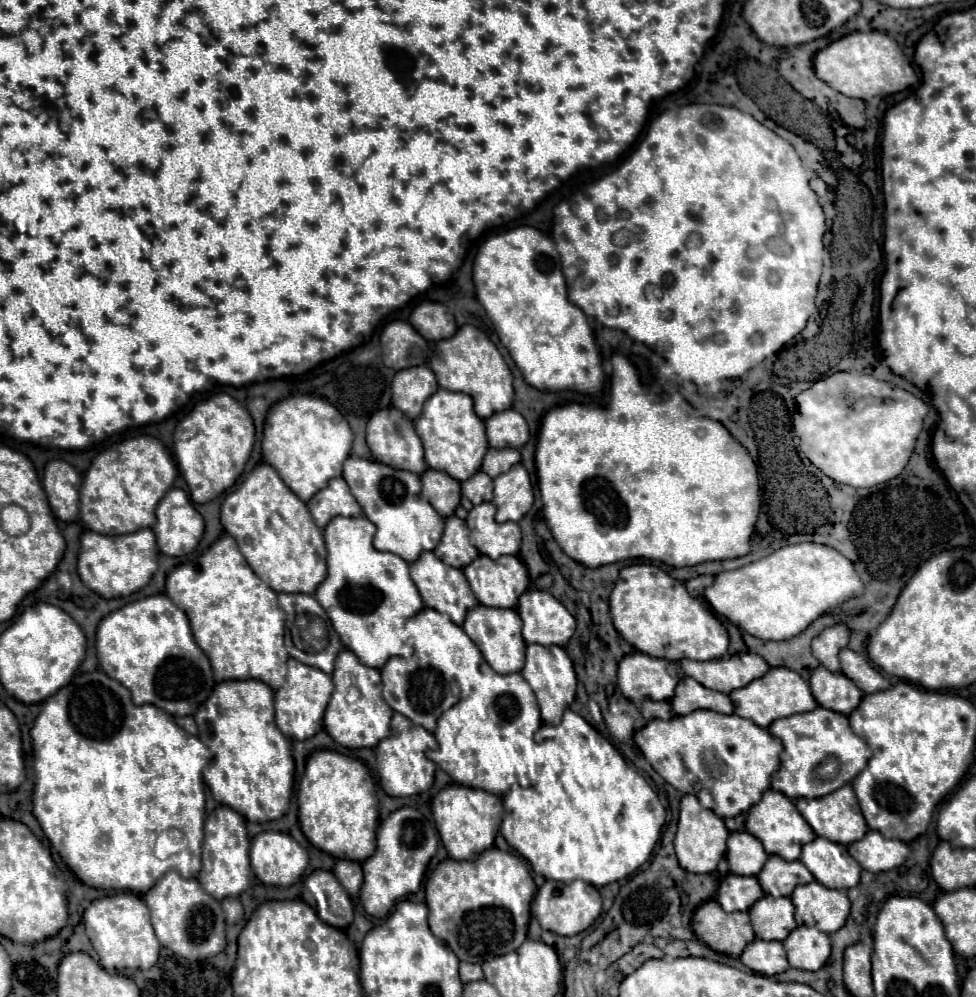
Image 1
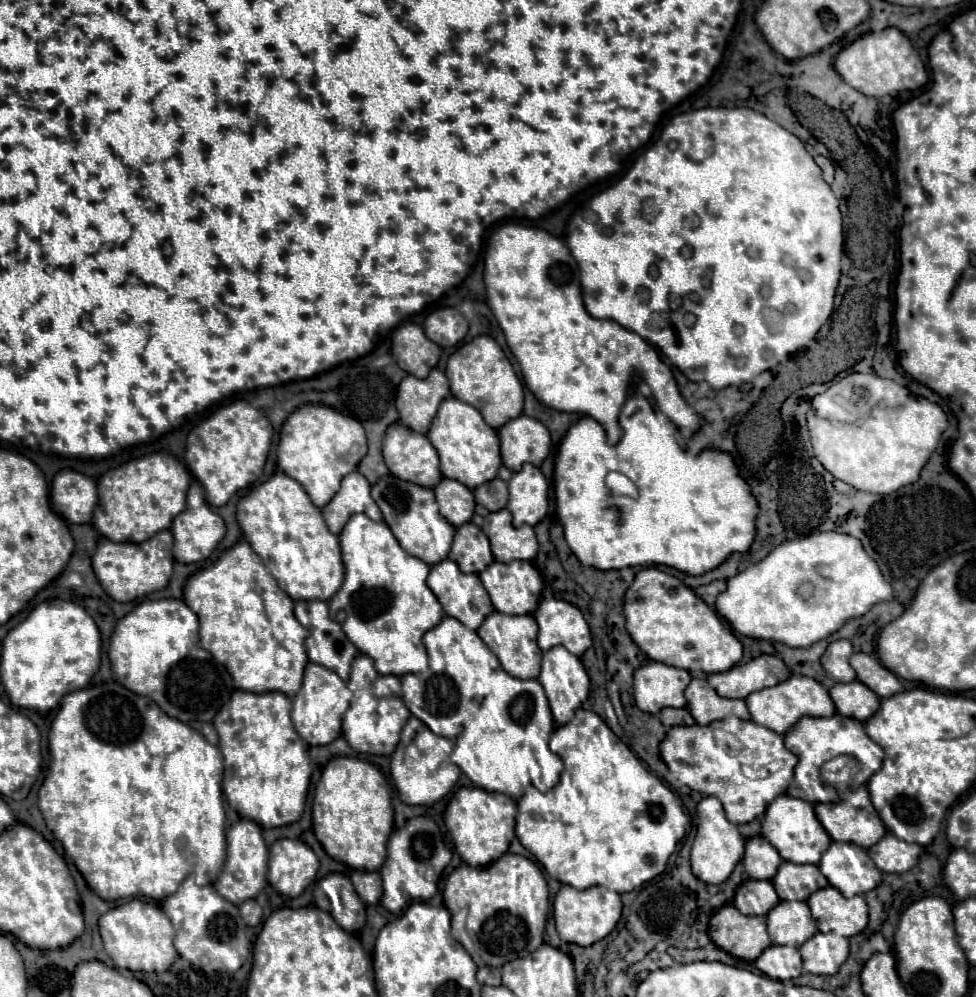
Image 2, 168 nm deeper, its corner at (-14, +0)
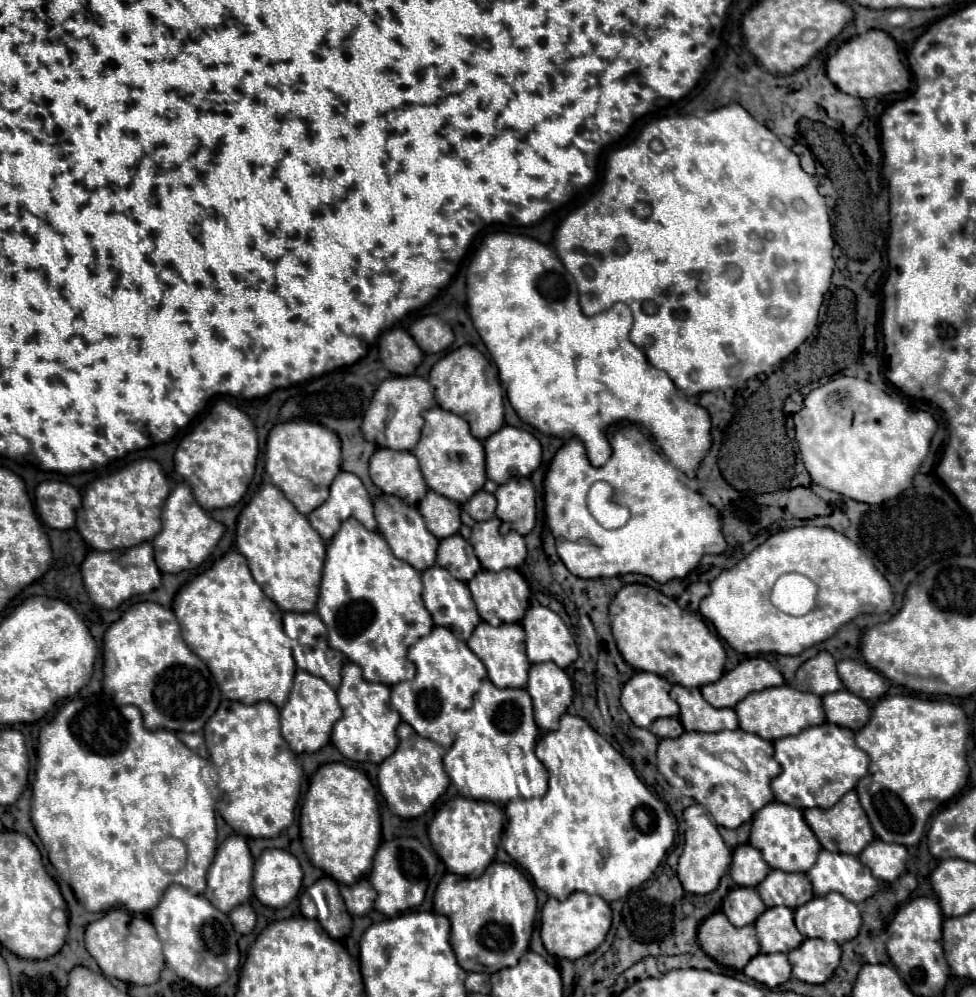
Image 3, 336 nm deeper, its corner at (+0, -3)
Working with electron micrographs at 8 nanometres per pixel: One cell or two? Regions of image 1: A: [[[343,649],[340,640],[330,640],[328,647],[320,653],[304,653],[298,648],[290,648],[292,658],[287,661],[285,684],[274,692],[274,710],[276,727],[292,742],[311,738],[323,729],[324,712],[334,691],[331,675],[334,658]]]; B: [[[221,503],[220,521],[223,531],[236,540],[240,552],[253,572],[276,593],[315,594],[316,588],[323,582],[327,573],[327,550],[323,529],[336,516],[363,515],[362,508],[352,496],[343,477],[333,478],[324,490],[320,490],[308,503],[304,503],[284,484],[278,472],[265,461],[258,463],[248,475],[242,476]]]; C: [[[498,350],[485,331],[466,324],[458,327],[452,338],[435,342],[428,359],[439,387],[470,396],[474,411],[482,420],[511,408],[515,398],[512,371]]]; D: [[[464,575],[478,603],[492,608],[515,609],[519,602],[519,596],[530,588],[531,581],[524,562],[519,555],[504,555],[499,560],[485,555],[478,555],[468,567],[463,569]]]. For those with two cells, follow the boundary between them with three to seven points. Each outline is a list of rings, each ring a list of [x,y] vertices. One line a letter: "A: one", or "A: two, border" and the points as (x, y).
A: two, border (292, 658), (294, 657), (330, 674)
B: two, border (307, 503), (306, 505), (313, 521), (322, 529)
C: one
D: one

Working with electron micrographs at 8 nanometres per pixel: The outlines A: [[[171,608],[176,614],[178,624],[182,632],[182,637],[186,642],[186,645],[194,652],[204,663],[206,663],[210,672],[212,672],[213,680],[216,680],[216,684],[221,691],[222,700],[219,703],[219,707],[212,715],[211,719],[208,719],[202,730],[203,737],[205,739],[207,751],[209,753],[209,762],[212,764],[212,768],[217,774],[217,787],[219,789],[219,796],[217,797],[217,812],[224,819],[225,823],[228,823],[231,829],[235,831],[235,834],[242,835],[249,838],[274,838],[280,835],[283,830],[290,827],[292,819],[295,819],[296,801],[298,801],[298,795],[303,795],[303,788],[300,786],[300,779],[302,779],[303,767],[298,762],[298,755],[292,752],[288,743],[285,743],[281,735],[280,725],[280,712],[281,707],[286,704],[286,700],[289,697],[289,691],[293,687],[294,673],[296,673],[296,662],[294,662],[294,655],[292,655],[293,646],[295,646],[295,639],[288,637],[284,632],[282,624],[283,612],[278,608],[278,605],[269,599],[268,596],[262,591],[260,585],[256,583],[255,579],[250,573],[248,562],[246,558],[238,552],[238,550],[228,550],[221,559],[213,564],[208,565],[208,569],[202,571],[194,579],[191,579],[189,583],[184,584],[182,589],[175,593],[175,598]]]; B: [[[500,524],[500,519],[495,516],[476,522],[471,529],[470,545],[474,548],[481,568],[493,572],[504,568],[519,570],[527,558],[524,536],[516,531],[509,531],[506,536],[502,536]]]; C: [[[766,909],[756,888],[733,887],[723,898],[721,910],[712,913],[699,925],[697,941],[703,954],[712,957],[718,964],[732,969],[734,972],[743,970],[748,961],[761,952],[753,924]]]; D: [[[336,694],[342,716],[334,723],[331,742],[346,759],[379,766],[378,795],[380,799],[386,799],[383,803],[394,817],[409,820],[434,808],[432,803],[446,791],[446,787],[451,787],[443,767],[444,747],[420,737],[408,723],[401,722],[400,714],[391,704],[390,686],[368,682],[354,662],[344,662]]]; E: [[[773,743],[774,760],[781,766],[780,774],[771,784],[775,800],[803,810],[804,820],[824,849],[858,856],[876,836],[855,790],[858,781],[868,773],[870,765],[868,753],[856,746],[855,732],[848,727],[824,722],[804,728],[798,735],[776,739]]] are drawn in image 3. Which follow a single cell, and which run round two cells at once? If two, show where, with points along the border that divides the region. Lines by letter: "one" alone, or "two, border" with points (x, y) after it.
A: two, border (222, 699), (238, 700), (245, 704), (269, 700), (278, 710)
B: one
C: two, border (720, 911), (736, 926), (752, 925)
D: two, border (401, 722), (395, 731), (397, 738), (395, 748), (379, 765)
E: two, border (854, 790), (846, 792), (827, 808), (814, 806), (802, 809)

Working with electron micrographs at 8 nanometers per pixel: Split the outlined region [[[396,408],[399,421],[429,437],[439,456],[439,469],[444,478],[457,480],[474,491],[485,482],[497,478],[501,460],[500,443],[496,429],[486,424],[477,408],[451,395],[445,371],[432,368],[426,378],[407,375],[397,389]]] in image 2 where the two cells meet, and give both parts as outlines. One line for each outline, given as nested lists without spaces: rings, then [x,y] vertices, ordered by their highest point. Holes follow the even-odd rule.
[[[432,368],[426,378],[407,375],[397,389],[396,408],[399,421],[414,432],[428,433],[441,400],[451,396],[445,371]]]
[[[453,395],[444,398],[426,436],[438,452],[439,469],[444,478],[457,480],[470,491],[497,478],[503,465],[498,432],[486,424],[482,414],[474,406]]]

